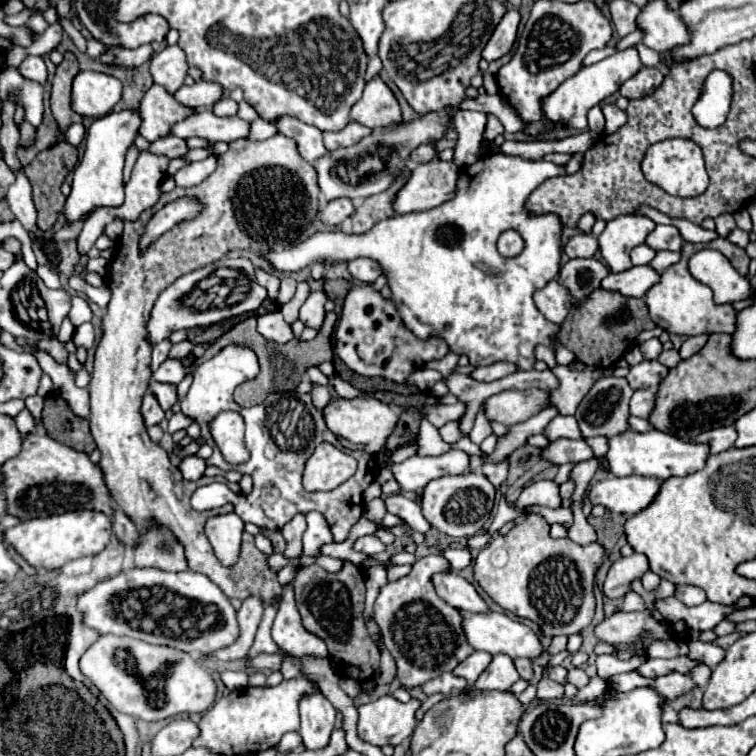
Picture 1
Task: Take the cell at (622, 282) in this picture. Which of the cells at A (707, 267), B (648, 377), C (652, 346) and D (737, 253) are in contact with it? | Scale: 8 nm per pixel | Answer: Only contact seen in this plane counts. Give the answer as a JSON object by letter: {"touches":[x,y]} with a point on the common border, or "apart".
{"A":"apart","B":"apart","C":"apart","D":{"touches":[653,286]}}

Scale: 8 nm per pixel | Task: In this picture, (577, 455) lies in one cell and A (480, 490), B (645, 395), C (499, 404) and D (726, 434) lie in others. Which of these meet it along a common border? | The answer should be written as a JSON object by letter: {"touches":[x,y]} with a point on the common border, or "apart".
{"A":"apart","B":"apart","C":"apart","D":"apart"}

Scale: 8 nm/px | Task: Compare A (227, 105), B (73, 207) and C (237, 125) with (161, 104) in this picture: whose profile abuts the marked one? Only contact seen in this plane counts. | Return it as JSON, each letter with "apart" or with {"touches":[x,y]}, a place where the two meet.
{"A":"apart","B":{"touches":[141,119]},"C":{"touches":[181,120]}}

